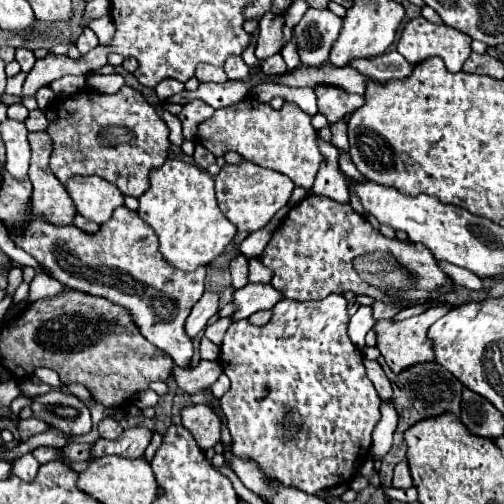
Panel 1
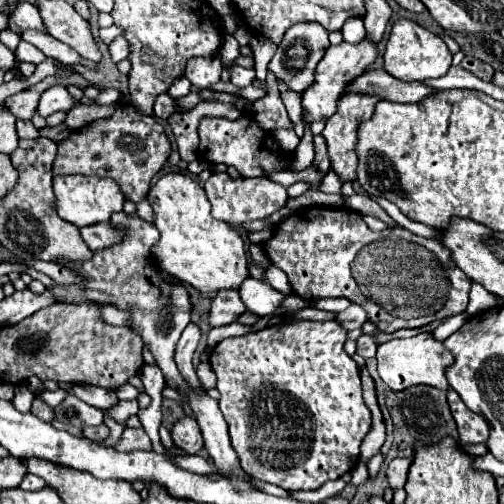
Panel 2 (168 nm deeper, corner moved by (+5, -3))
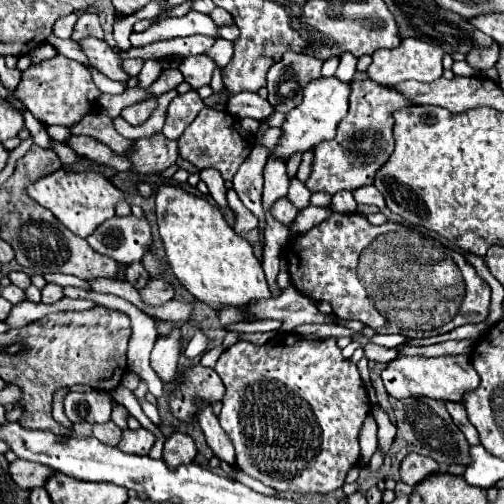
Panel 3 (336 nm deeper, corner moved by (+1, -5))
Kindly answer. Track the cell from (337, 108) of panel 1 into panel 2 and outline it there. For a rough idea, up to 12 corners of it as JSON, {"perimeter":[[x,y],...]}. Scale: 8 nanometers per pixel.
{"perimeter":[[347,93],[323,137],[331,169],[355,181],[357,129],[383,97]]}

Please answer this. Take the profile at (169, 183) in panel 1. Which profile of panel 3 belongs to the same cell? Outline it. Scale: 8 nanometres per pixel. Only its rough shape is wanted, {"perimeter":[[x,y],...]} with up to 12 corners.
{"perimeter":[[179,185],[155,199],[171,271],[211,309],[271,297],[253,247]]}

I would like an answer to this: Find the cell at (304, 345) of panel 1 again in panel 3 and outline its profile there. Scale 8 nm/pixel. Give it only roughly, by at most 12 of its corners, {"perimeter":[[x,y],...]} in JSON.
{"perimeter":[[337,337],[237,341],[215,371],[243,473],[331,493],[371,403]]}

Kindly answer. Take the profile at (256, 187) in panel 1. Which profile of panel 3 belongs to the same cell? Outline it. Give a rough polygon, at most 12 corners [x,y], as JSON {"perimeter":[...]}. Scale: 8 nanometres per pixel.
{"perimeter":[[287,197],[271,205],[271,215],[289,225],[297,207]]}

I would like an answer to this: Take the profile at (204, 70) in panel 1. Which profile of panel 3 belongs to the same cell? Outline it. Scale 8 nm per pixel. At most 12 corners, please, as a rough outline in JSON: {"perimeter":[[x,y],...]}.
{"perimeter":[[207,55],[185,57],[185,81],[199,89],[211,83],[217,63]]}

